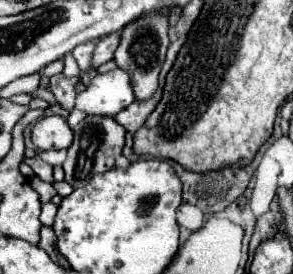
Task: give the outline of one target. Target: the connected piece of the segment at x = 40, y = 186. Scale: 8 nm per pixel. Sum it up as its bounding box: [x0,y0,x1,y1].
[31,176,57,202]

